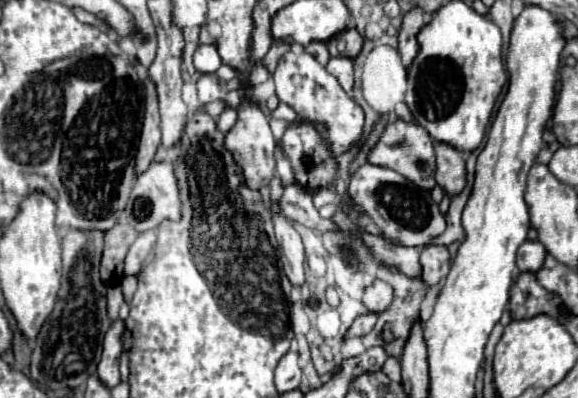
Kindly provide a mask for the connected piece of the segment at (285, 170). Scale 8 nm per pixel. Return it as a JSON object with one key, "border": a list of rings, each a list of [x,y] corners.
{"border":[[[280,156],[280,158],[276,160],[276,172],[278,172],[278,176],[282,178],[282,184],[284,184],[284,186],[290,186],[290,184],[294,182],[292,164],[290,164],[290,160],[288,160],[286,156]]]}

